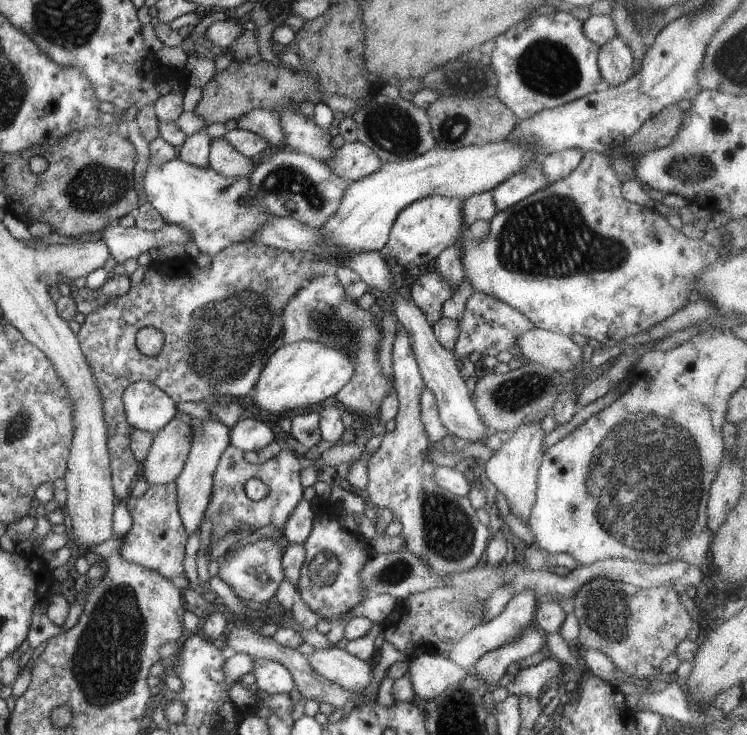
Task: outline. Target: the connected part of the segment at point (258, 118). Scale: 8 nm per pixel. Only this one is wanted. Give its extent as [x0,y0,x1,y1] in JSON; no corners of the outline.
[236,109,283,149]

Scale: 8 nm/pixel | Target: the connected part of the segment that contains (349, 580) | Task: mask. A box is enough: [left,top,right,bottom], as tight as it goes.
[296,496,374,624]

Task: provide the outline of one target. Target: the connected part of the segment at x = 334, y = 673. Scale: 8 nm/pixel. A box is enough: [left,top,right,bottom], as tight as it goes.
[307,649,372,693]

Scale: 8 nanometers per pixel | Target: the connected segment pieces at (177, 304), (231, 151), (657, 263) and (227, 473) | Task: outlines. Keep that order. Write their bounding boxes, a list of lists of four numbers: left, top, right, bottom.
[[75,241,335,502],[208,136,254,177],[460,151,721,349],[204,444,302,541]]

